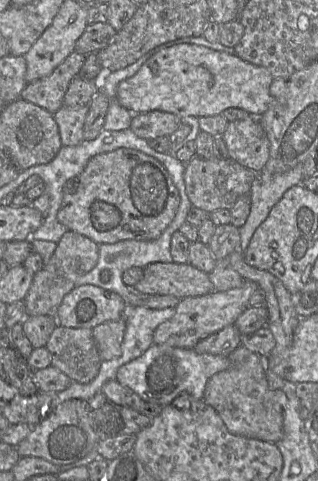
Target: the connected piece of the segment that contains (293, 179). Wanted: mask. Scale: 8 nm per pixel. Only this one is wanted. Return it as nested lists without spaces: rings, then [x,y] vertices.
[[[302,163],[288,172],[274,175],[270,181],[264,181],[259,173],[256,174],[248,193],[251,201],[250,213],[244,225],[239,228],[239,250],[243,252],[247,248],[255,230],[284,193],[292,186],[302,184],[302,181]]]

